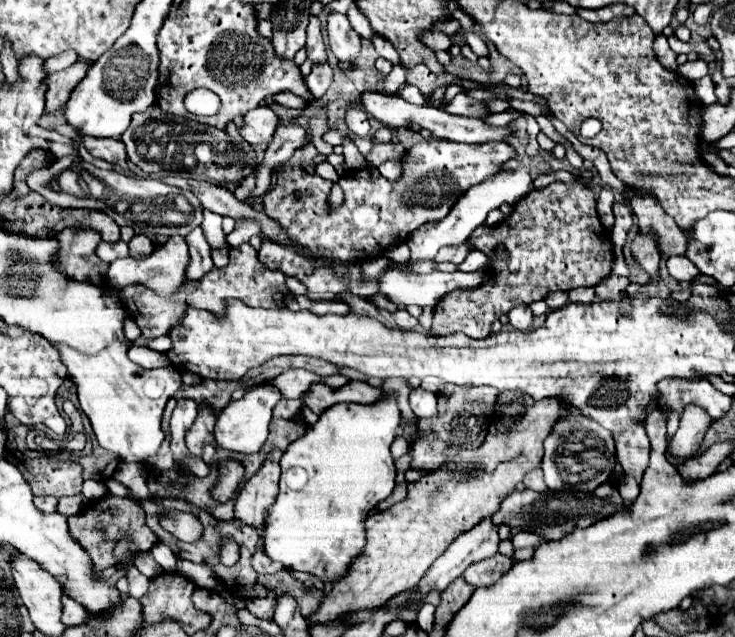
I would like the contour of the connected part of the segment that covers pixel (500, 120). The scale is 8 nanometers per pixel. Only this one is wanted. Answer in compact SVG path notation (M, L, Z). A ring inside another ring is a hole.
M512 111L510 113L502 112L502 113L494 113L491 115L488 115L483 120L487 121L487 123L491 123L491 125L495 126L506 126L509 123L513 122L517 119L517 117L520 117L522 114L518 111Z

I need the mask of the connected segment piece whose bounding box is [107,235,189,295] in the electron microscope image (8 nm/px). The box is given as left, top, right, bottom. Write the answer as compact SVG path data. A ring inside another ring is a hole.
M181 235L169 237L163 245L159 245L149 257L145 259L133 259L133 257L125 257L125 259L117 259L109 265L107 271L107 281L111 287L121 289L127 285L135 285L135 283L145 283L147 287L151 287L155 293L159 295L173 295L179 291L179 285L183 283L185 277L185 267L189 261L189 253L187 253L187 241Z

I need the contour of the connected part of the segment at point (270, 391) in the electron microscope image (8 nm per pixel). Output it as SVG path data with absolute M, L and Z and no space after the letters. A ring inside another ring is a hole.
M257 385L253 391L247 391L243 395L243 399L239 401L231 401L221 413L219 419L215 423L215 443L221 449L233 451L233 453L257 453L263 443L267 441L267 427L271 421L271 409L275 407L275 403L281 399L281 393L275 385Z

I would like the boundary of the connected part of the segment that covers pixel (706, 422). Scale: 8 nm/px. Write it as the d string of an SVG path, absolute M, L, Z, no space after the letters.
M685 405L681 415L681 427L677 429L675 437L671 437L673 457L689 457L693 455L703 441L705 431L711 425L711 417L697 405Z

